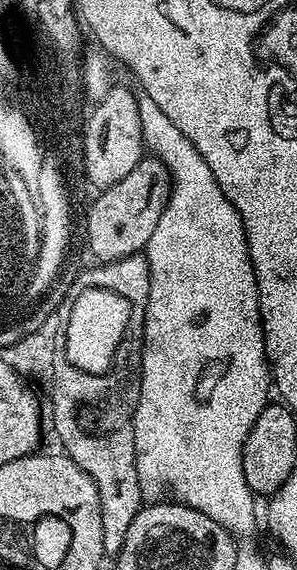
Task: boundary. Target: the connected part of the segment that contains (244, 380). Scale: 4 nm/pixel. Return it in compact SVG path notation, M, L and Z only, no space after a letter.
M147 96L140 98L141 103L141 126L145 132L145 143L148 152L154 157L159 157L161 162L169 169L169 173L173 176L173 192L169 194L169 202L165 208L165 214L159 219L159 227L155 227L155 231L151 235L147 246L147 258L149 260L149 280L147 282L147 299L149 302L145 305L145 350L139 353L139 361L141 357L141 394L136 394L136 409L132 412L134 425L135 451L137 452L138 477L141 480L141 495L145 499L161 499L164 493L170 493L174 502L182 505L190 505L192 509L197 509L200 513L205 513L215 523L219 523L233 534L234 538L248 538L257 527L257 513L253 510L253 501L255 495L247 487L247 479L243 479L243 443L247 439L247 435L251 431L251 427L255 423L255 419L259 415L259 411L264 409L270 400L269 389L271 393L271 370L269 367L269 358L265 356L265 330L261 324L261 308L259 307L259 299L257 298L257 280L253 274L253 264L249 261L249 248L247 247L247 239L245 238L245 228L241 222L239 211L235 211L235 207L227 199L227 195L223 195L223 191L219 187L219 183L215 179L215 175L211 175L211 167L207 167L207 163L203 159L203 155L199 155L199 151L191 143L191 139L187 135L183 135L183 131L179 131L179 127L175 127L175 123L171 123L171 119L167 119L167 115L163 115L163 111L159 111L159 107L152 99Z

